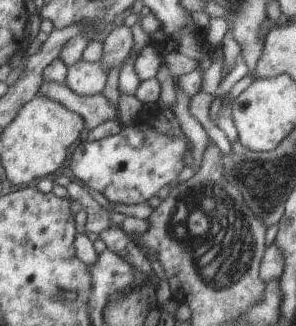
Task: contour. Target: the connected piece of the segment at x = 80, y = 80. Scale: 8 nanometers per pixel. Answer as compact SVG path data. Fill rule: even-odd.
M79 60L68 67L66 85L71 92L79 96L95 96L101 94L107 82L107 71L99 61Z

